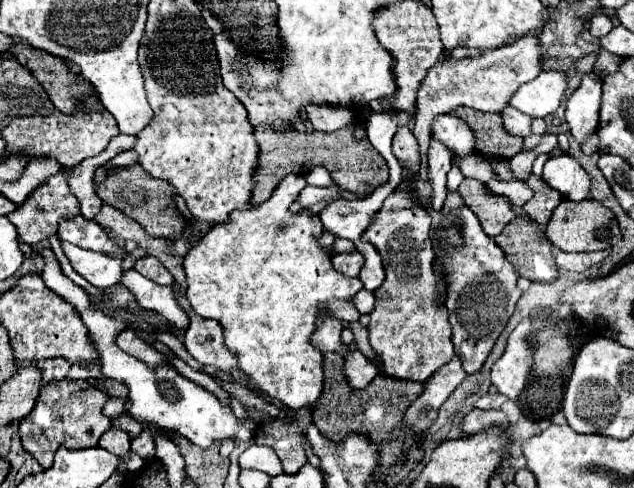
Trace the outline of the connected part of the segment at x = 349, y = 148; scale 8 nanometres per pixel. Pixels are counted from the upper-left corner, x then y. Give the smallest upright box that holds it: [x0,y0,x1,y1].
[250,117,388,205]

